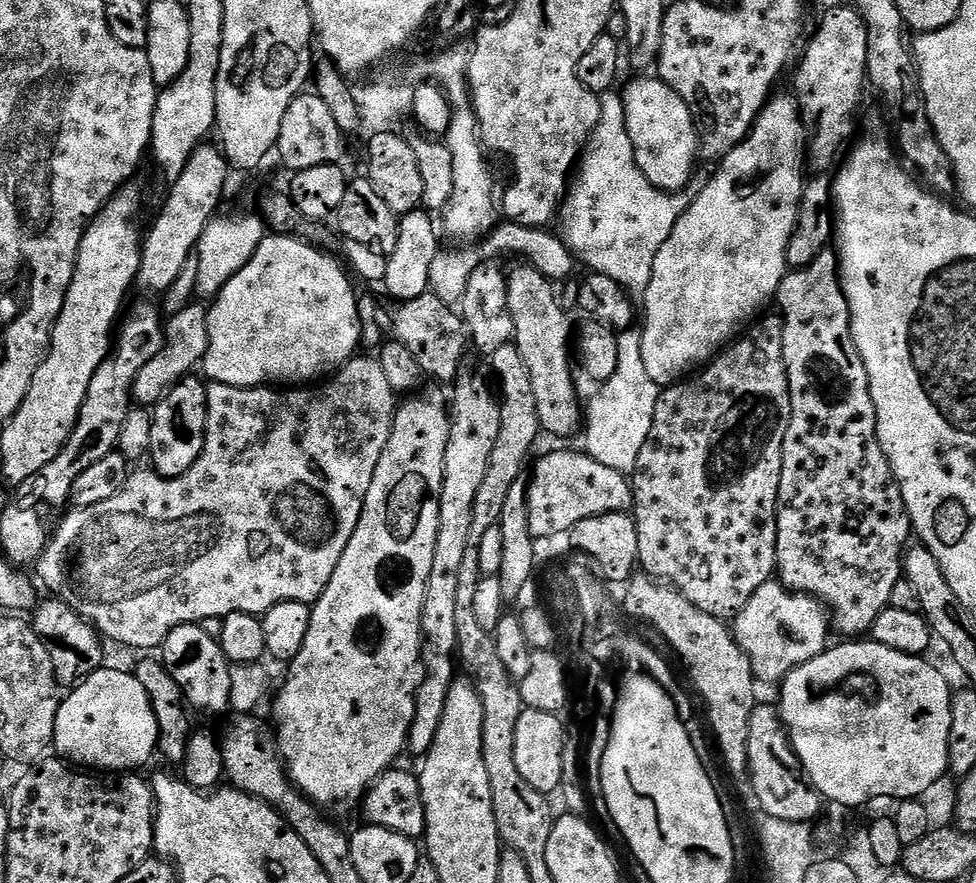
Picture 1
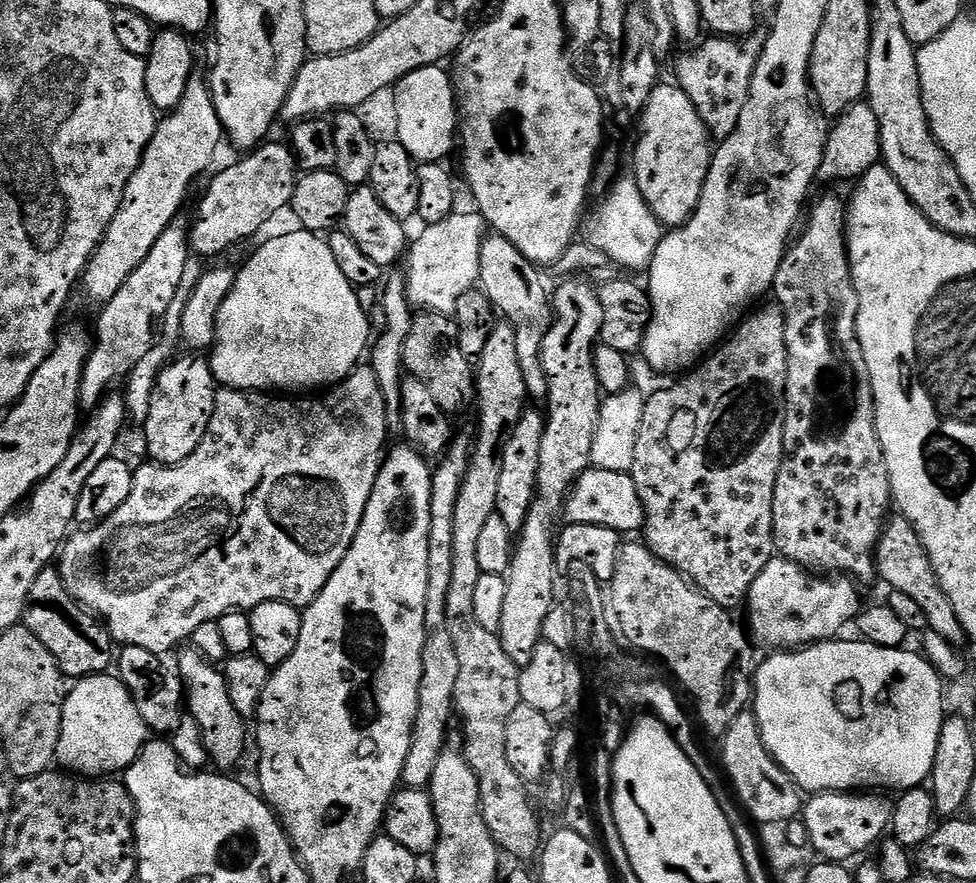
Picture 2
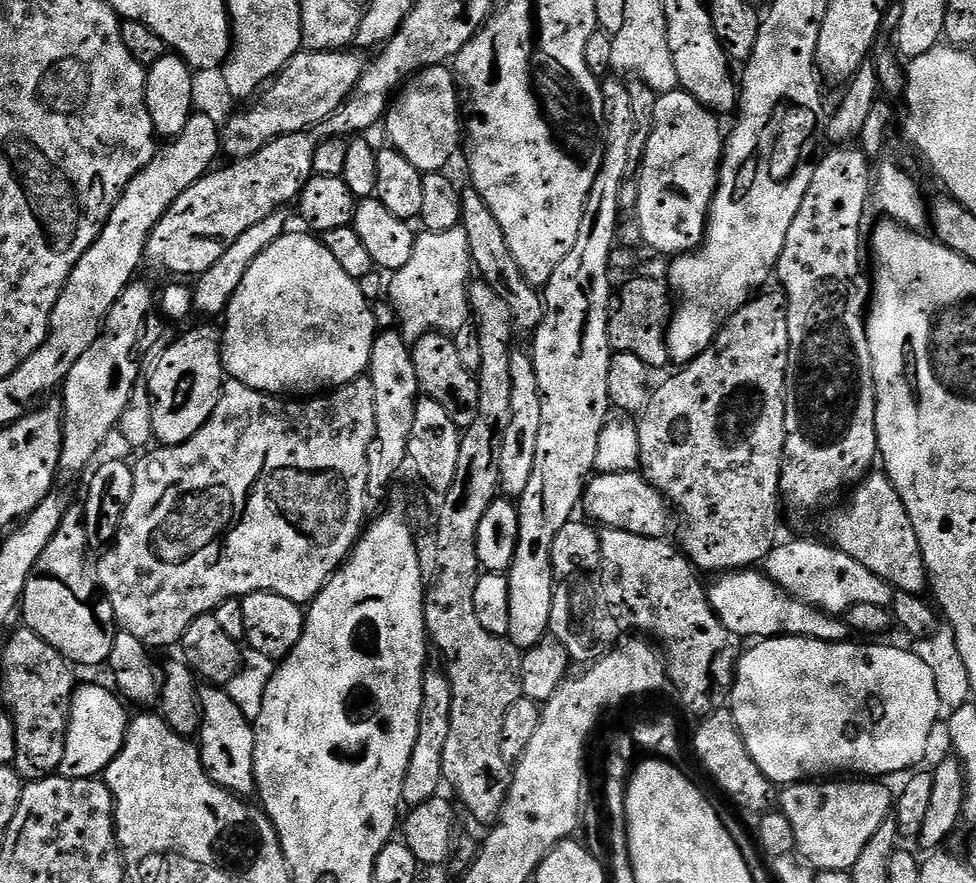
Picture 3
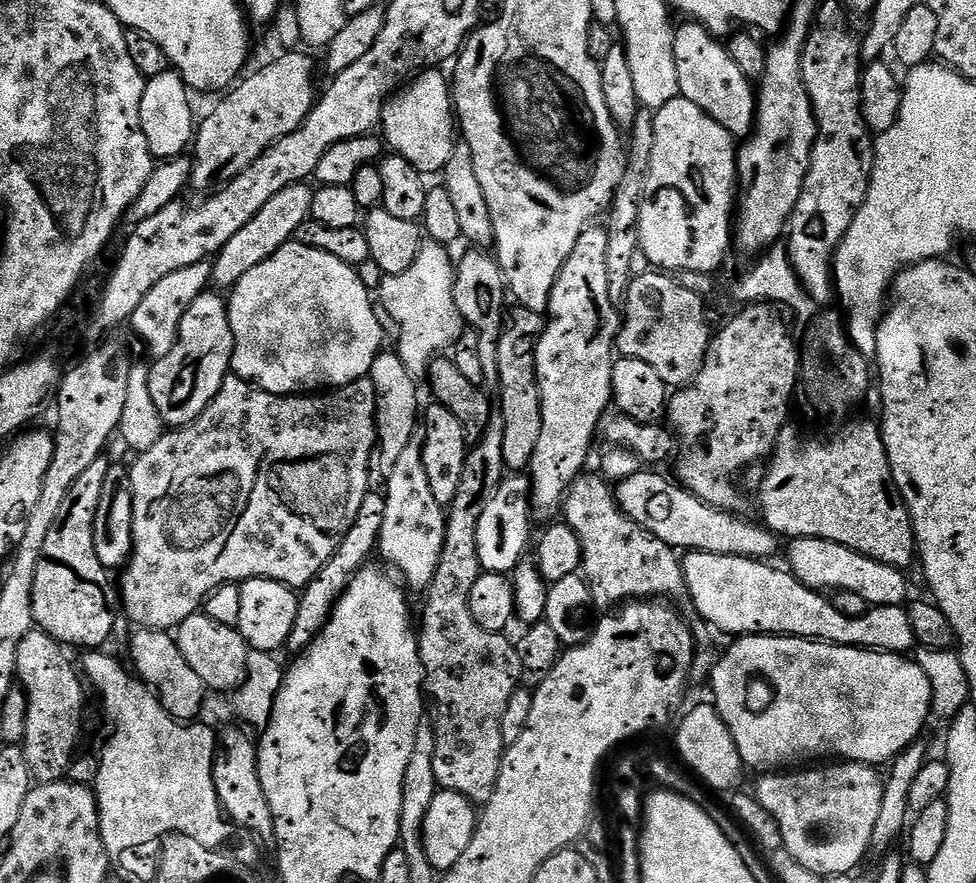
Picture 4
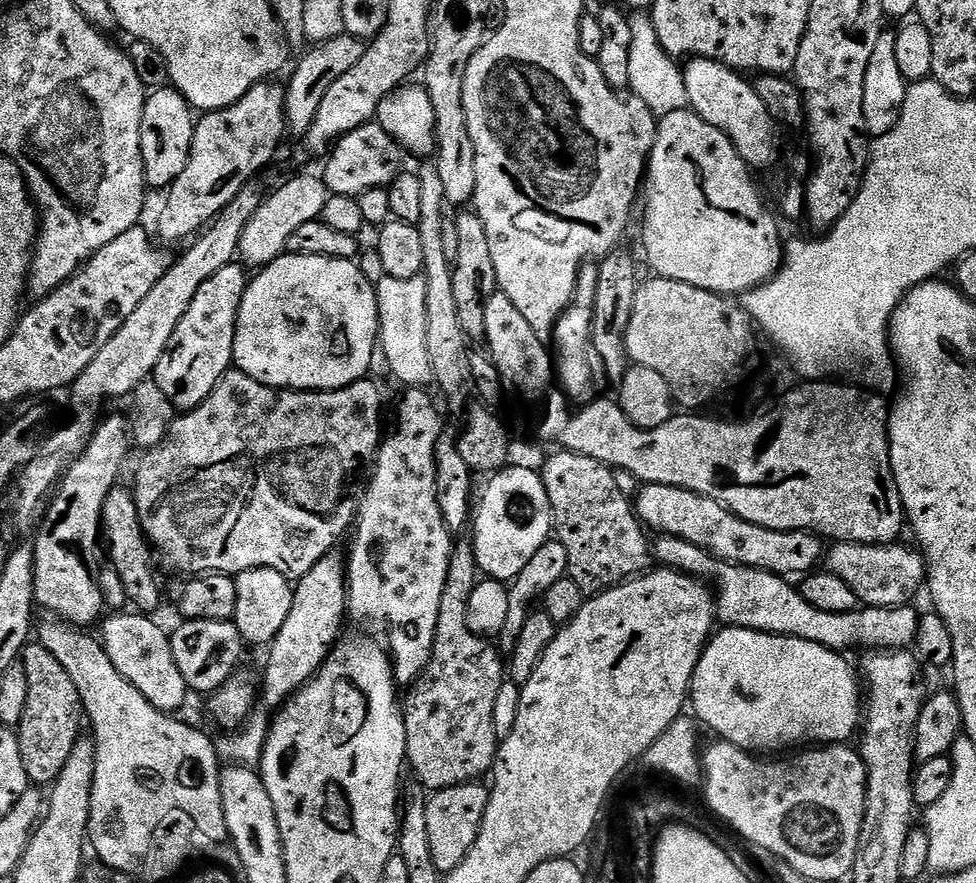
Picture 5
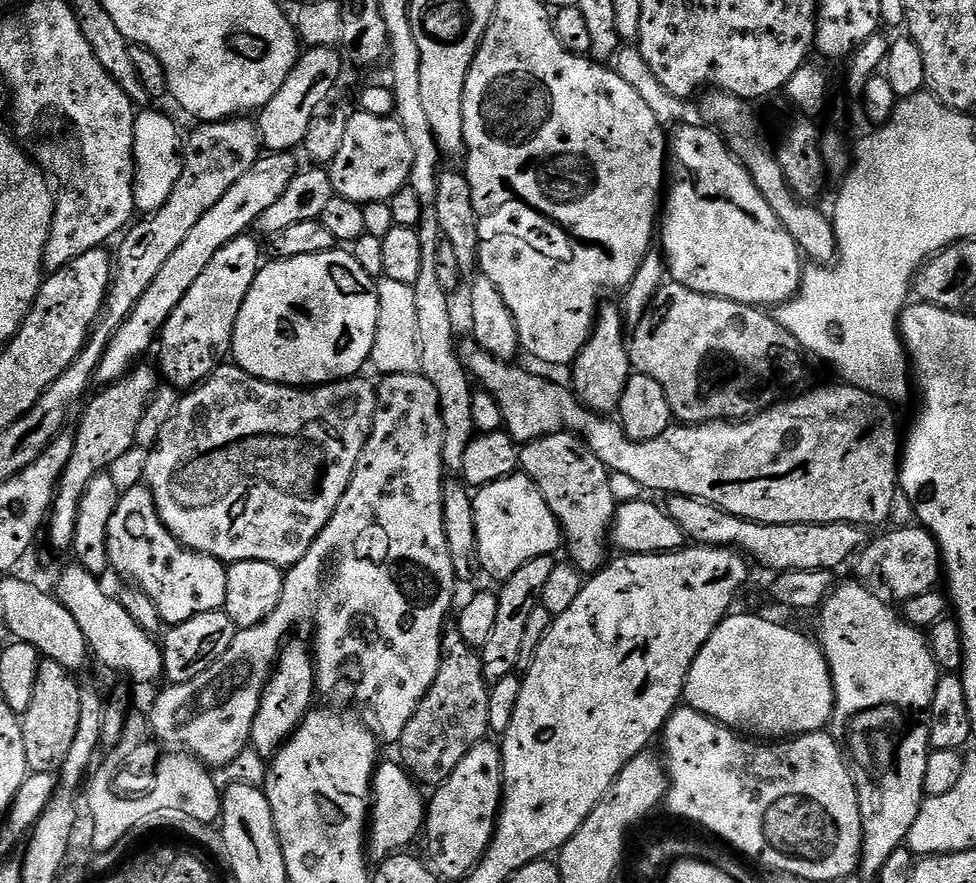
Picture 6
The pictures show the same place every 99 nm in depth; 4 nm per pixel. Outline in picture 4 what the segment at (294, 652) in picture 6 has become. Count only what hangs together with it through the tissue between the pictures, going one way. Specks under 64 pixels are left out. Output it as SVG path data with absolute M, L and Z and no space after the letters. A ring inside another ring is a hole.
M376 490L369 494L364 500L363 510L359 512L355 526L352 527L350 534L348 534L347 538L340 544L338 551L328 560L328 564L320 571L320 575L317 579L312 580L311 583L301 591L298 618L295 620L294 630L291 632L291 638L288 643L290 648L293 647L295 649L294 651L298 652L307 648L308 645L315 640L317 633L324 627L325 622L331 615L331 610L336 600L339 599L340 594L347 588L347 584L352 576L363 567L363 564L367 561L365 559L371 550L373 553L373 550L377 547L383 518L385 518L385 495L381 491Z

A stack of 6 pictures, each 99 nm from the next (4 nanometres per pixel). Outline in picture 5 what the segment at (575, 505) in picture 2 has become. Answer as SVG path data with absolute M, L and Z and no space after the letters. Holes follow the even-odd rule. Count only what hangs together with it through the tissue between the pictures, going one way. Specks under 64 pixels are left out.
M645 484L639 490L641 492L634 496L634 507L645 529L694 542L694 546L726 564L741 564L743 568L757 568L775 576L800 578L813 571L819 560L821 563L825 559L825 541L814 532L770 530L766 526L746 522L718 501L678 486Z

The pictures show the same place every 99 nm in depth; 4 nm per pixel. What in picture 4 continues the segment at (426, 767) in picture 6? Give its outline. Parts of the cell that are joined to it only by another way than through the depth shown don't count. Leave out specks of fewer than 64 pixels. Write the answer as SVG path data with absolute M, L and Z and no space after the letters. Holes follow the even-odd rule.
M499 414L489 415L488 425L478 439L467 449L462 482L457 496L446 508L444 522L444 545L432 584L426 590L424 617L418 620L418 643L420 661L424 667L424 690L429 701L436 703L434 719L434 754L432 755L432 779L445 792L457 792L473 805L485 806L496 790L500 759L504 757L506 733L504 713L513 703L512 695L522 684L520 649L499 632L487 632L474 622L470 614L470 590L478 582L480 559L478 558L478 518L490 502L501 480L505 479L506 469L502 458L502 438L504 437L504 418Z

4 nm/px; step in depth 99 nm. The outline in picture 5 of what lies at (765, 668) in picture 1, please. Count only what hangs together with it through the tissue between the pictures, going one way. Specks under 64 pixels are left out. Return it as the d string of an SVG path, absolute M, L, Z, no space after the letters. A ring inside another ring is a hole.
M836 542L827 549L826 568L842 582L854 590L854 594L859 598L861 605L869 608L893 608L903 604L912 604L915 596L922 592L926 584L926 565L924 557L915 547L907 548L904 542L894 544L845 544Z

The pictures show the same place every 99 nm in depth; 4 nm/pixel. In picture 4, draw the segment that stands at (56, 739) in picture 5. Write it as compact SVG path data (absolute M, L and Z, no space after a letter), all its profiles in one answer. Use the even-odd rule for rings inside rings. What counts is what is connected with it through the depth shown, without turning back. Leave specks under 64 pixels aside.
M39 630L28 632L18 650L16 675L24 693L28 695L26 736L32 739L32 744L23 745L24 757L33 781L41 784L52 784L69 775L72 751L80 740L80 723L84 720L85 685L81 673L72 669L64 652L67 652L65 645Z

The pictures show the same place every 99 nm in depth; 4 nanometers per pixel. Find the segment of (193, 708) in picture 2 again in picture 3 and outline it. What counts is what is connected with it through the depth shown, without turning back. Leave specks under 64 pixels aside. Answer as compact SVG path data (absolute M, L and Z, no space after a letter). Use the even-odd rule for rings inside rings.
M204 686L200 693L200 730L198 747L204 770L215 784L234 792L241 798L248 798L256 791L254 778L254 746L256 730L253 721L248 720L230 694L220 686Z

